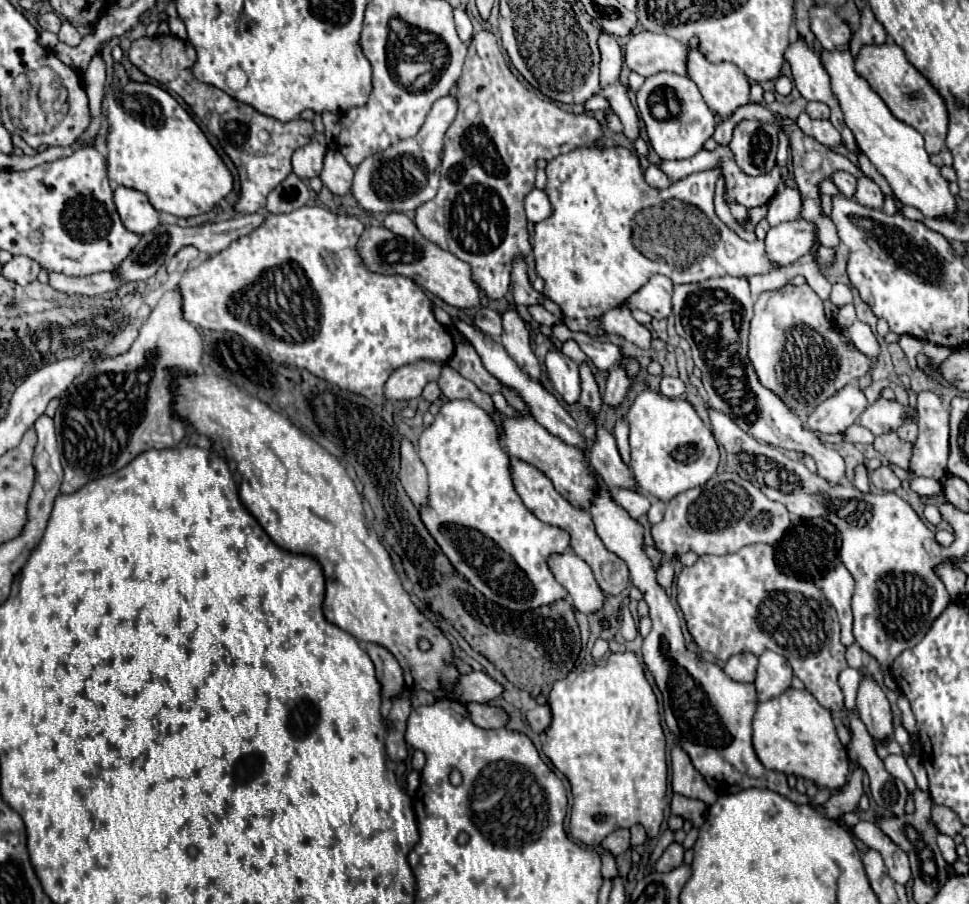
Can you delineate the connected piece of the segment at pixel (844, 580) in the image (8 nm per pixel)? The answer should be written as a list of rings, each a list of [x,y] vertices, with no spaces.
[[[835,565],[829,569],[821,579],[821,591],[825,593],[827,601],[835,607],[839,625],[841,625],[841,643],[853,645],[855,637],[853,627],[853,615],[851,615],[851,595],[855,588],[855,581],[851,573],[843,565]]]

